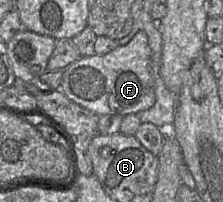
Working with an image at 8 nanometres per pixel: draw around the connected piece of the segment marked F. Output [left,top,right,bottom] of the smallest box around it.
[60,31,156,115]

